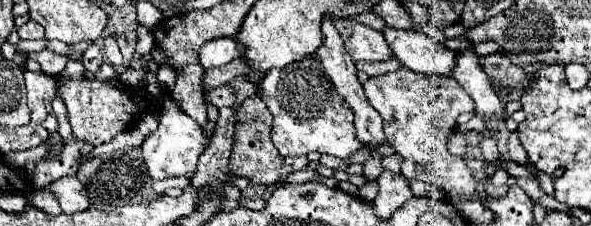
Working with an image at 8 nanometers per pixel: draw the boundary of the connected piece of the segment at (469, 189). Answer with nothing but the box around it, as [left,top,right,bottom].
[365,68,477,200]

